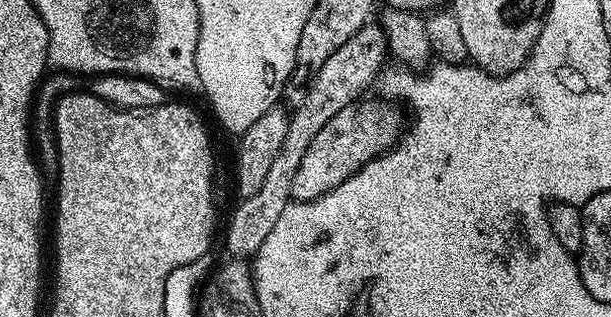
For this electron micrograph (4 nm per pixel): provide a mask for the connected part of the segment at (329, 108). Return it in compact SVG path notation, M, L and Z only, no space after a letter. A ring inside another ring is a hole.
M376 22L363 25L354 36L346 40L322 68L313 76L308 86L306 96L302 104L291 111L289 128L286 132L286 140L279 149L278 156L271 163L267 175L263 179L262 188L249 198L237 201L236 211L228 222L228 250L229 255L244 260L249 256L255 256L262 248L262 240L274 228L278 216L282 216L282 208L286 208L288 202L293 201L290 192L290 183L294 180L294 172L298 172L298 164L302 164L302 156L306 156L306 148L310 148L314 136L323 128L342 108L357 101L360 94L368 85L375 83L385 69L384 57L389 57L387 40L384 32Z

